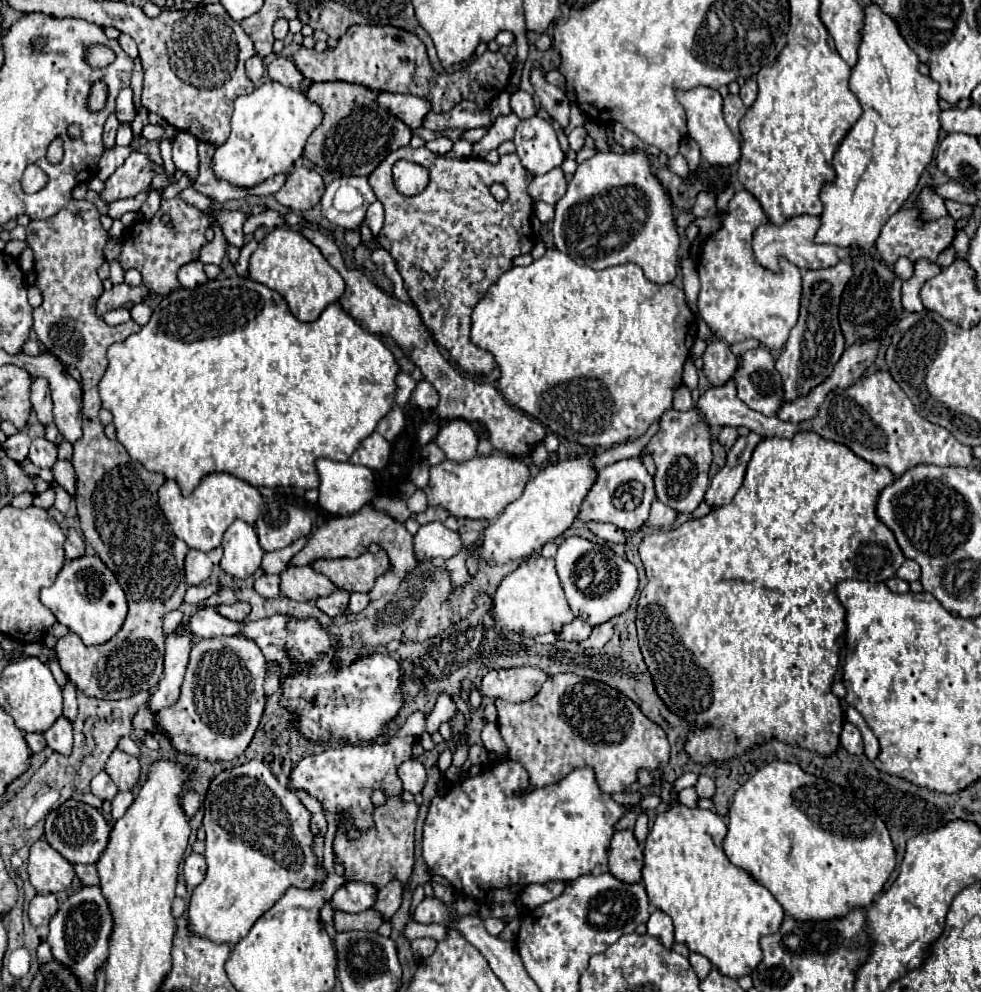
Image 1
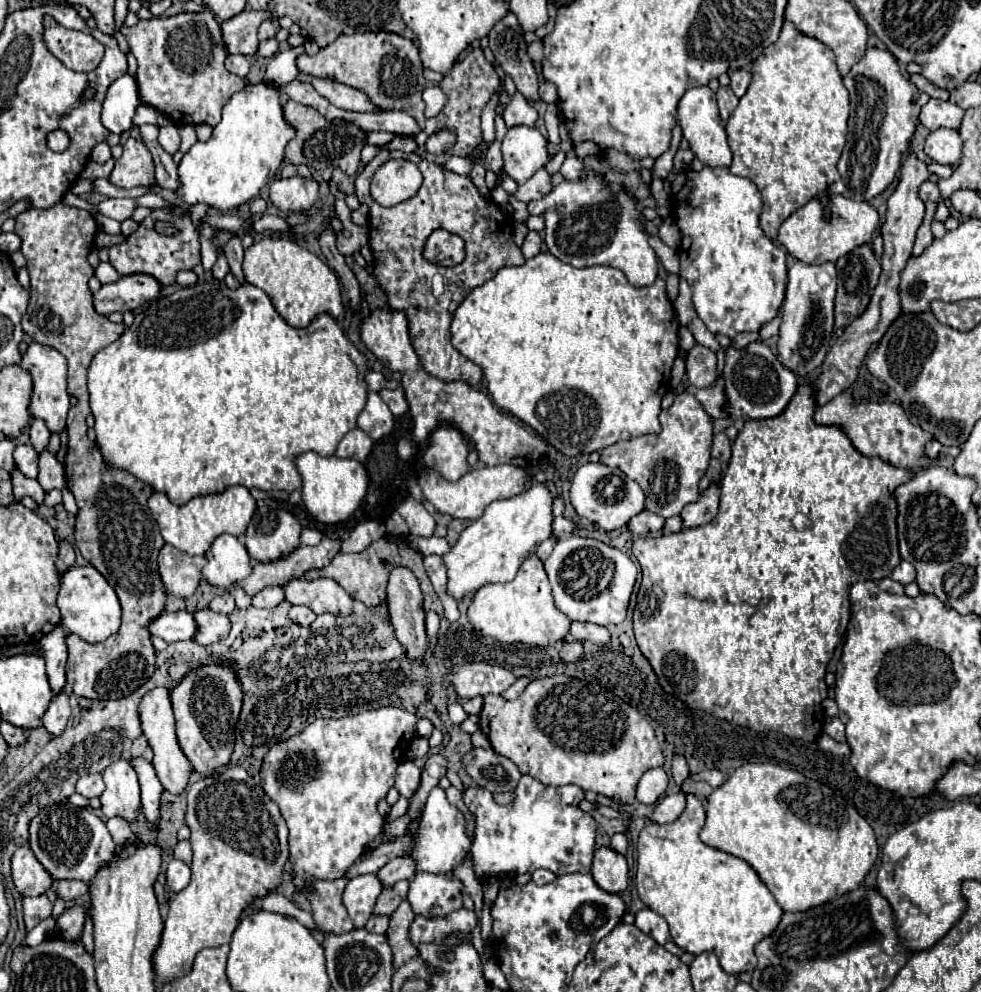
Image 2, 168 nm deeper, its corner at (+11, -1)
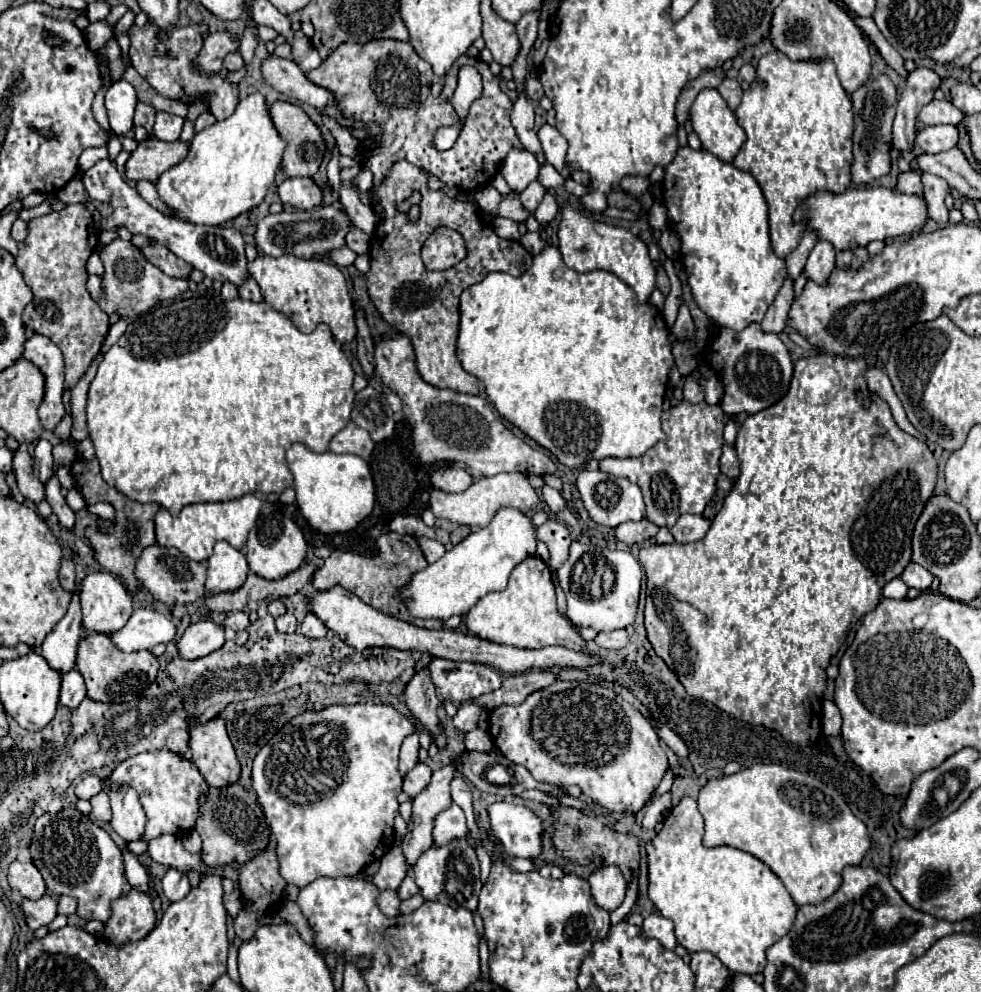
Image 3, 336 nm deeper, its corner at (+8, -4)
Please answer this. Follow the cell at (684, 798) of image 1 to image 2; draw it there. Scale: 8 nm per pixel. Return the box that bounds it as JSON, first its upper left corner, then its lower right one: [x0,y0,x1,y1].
[673,754,689,786]

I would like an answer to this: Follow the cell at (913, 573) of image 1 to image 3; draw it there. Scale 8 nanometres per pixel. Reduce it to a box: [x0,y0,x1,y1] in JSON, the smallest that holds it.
[902,563,934,591]

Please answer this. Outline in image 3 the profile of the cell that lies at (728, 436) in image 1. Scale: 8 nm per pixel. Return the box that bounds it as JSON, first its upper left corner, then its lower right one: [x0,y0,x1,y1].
[720,445,740,481]

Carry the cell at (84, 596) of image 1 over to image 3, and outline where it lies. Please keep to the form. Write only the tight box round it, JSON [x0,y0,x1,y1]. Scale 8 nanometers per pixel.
[80,571,132,633]

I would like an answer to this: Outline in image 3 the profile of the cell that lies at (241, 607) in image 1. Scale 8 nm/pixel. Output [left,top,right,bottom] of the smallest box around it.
[178,621,224,659]

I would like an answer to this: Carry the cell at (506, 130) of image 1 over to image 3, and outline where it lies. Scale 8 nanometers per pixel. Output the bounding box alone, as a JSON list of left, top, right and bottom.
[474,185,504,215]

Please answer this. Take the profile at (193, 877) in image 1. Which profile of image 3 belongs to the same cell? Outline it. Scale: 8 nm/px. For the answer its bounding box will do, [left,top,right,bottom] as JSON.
[162,869,190,901]

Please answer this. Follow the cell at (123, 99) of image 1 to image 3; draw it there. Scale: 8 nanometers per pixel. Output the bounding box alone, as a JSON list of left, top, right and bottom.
[106,79,138,135]

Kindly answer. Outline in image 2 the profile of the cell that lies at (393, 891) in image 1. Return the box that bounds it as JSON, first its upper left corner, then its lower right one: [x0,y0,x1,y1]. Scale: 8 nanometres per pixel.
[377,856,415,888]

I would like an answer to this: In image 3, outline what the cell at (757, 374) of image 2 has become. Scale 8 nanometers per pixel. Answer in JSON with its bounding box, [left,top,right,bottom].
[704,323,794,415]

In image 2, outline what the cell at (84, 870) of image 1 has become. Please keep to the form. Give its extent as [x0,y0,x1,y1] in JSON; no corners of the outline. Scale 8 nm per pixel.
[57,880,89,900]

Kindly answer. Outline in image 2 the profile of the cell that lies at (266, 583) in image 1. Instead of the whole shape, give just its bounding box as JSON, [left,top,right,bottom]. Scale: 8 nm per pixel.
[253,586,285,608]

